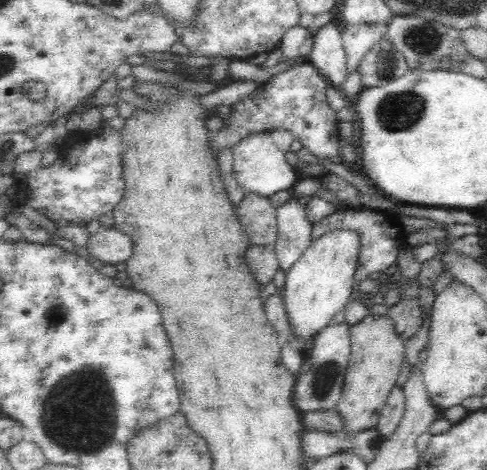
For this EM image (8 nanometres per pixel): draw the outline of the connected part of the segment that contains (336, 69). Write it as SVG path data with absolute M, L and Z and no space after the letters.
M335 21L325 23L312 35L311 52L306 58L318 71L329 79L336 89L345 81L345 54L342 46L342 30Z

